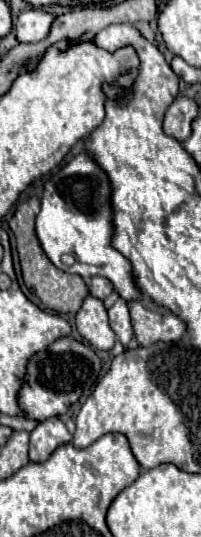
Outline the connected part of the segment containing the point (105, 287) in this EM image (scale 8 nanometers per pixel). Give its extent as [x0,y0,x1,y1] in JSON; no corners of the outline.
[90,276,114,300]

